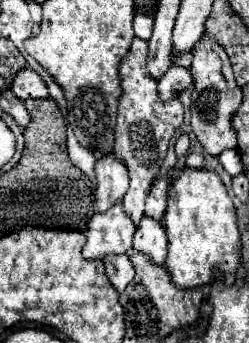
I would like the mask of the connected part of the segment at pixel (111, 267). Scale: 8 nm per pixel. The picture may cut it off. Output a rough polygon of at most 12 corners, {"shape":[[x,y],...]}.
{"shape":[[124,253],[104,257],[110,283],[118,291],[134,279]]}

